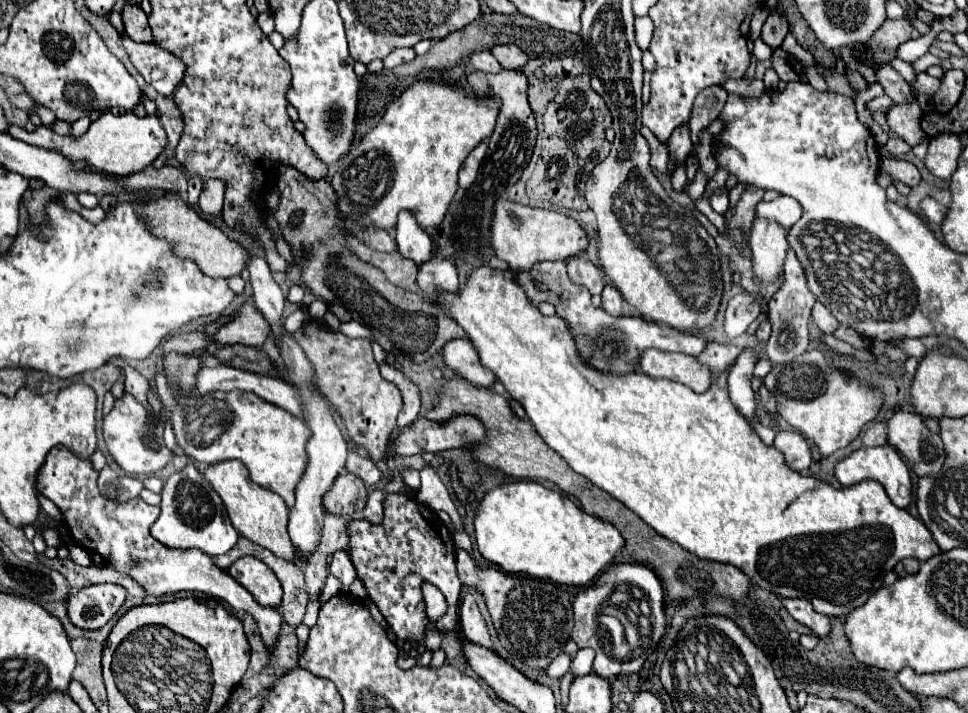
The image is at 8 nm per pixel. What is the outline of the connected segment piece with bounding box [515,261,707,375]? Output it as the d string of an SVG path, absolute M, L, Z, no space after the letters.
M565 261L537 263L529 271L515 275L515 279L527 291L527 297L533 301L533 305L539 305L541 301L549 301L555 305L557 315L569 323L581 357L599 371L609 371L609 373L619 373L619 375L629 373L637 367L639 355L649 347L657 347L661 351L677 351L677 353L685 353L693 357L697 357L707 347L707 339L701 335L679 333L673 327L657 325L641 317L613 317L593 307L591 293L585 287L569 281Z

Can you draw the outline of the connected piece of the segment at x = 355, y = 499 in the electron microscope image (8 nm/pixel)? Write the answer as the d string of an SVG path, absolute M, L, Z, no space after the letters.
M341 473L329 493L323 497L323 505L329 513L341 517L355 517L365 509L367 503L367 487L365 483L351 473Z

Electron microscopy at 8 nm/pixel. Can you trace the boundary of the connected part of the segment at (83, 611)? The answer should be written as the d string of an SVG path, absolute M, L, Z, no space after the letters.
M113 583L89 585L69 593L67 613L75 627L99 629L119 611L123 601L125 589L119 585Z

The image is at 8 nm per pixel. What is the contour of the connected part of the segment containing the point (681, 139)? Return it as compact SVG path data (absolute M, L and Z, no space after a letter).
M689 123L679 125L671 139L667 141L669 147L669 155L671 155L671 169L675 167L675 161L685 161L693 149L693 141L691 141L691 131L689 131Z

